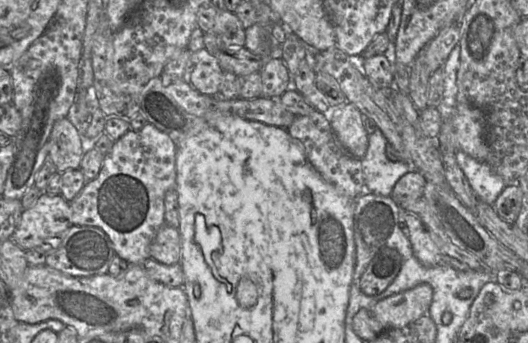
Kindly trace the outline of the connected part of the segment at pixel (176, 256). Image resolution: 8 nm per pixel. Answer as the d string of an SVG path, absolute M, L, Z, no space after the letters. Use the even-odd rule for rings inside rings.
M164 224L150 246L150 259L165 265L181 262L181 240L178 228Z

